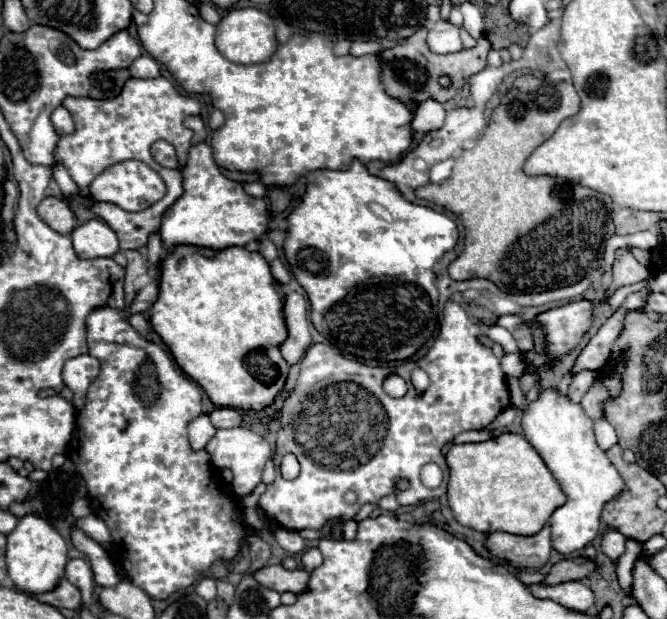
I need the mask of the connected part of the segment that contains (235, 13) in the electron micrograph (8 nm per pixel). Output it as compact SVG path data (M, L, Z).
M232 8L226 12L226 16L216 24L216 48L222 56L236 64L258 64L266 62L278 42L274 38L274 22L268 14L256 8Z

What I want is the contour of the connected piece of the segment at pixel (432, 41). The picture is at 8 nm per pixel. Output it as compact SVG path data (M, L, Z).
M440 20L430 32L428 32L428 48L434 54L450 54L450 52L460 52L462 50L462 40L460 40L460 28Z

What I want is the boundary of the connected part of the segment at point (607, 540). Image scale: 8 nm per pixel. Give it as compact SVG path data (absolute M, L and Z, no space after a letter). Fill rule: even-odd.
M608 530L602 538L602 552L614 560L618 560L624 552L624 542L626 542L626 536L622 536L620 532L616 530Z

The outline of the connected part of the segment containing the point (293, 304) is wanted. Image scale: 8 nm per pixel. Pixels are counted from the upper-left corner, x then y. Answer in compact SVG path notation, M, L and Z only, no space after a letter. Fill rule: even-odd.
M290 292L286 296L284 318L288 326L288 338L282 342L280 352L284 360L292 366L304 356L308 346L312 344L310 328L308 328L308 302L302 294Z

